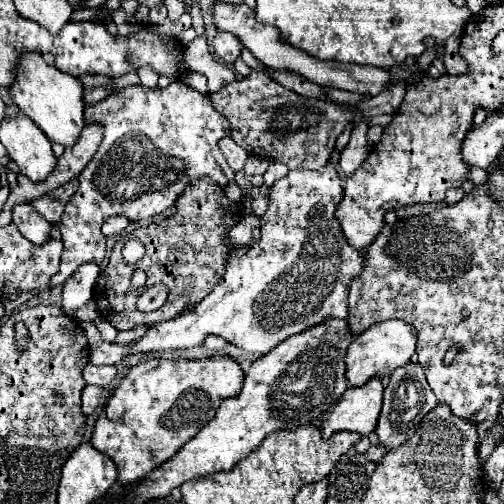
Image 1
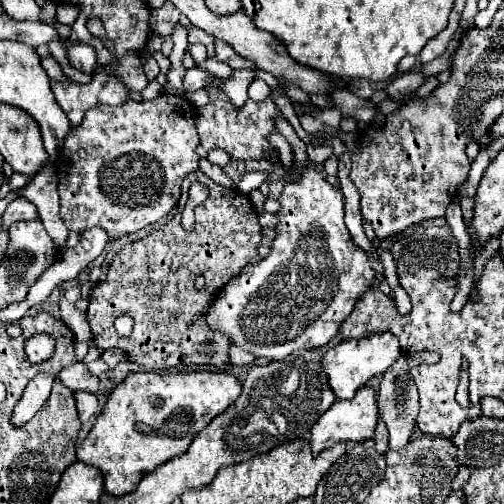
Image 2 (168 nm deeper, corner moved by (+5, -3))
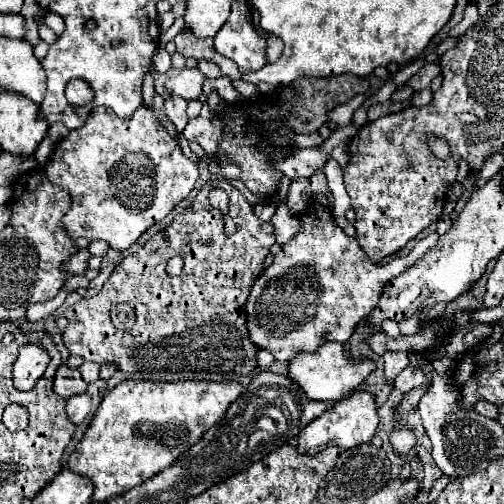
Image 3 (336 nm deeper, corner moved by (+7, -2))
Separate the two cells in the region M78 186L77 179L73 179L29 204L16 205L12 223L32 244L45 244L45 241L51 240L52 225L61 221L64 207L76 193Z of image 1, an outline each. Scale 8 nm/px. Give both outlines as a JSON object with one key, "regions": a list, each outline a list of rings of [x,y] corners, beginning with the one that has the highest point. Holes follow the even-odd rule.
{"regions":[[[[73,179],[67,182],[63,186],[52,190],[41,196],[41,198],[32,200],[29,206],[32,206],[33,210],[40,214],[42,217],[49,222],[49,224],[54,224],[61,221],[64,213],[64,207],[67,202],[70,201],[70,197],[76,193],[79,183],[77,179]]],[[[29,204],[16,205],[13,209],[12,223],[16,224],[24,238],[34,245],[45,244],[51,240],[52,224],[35,212]]]]}

